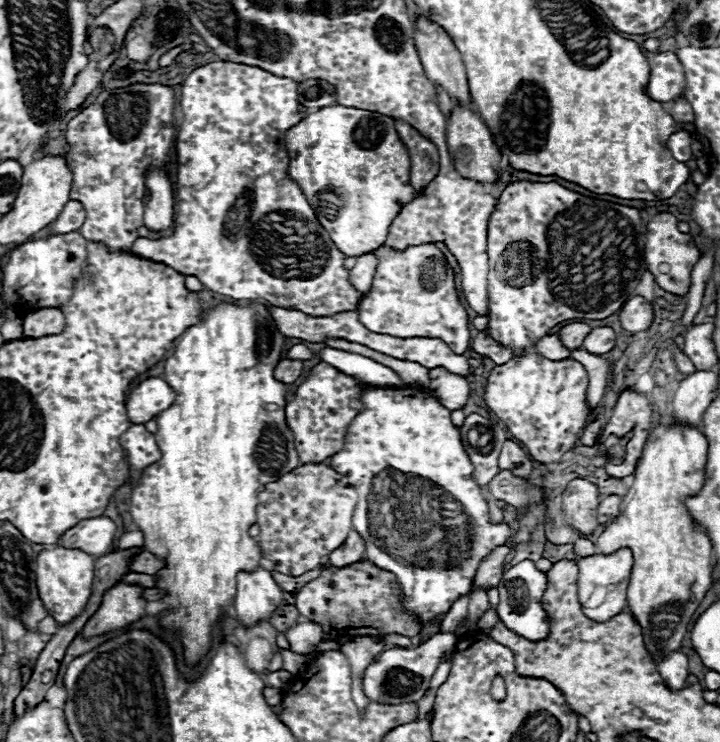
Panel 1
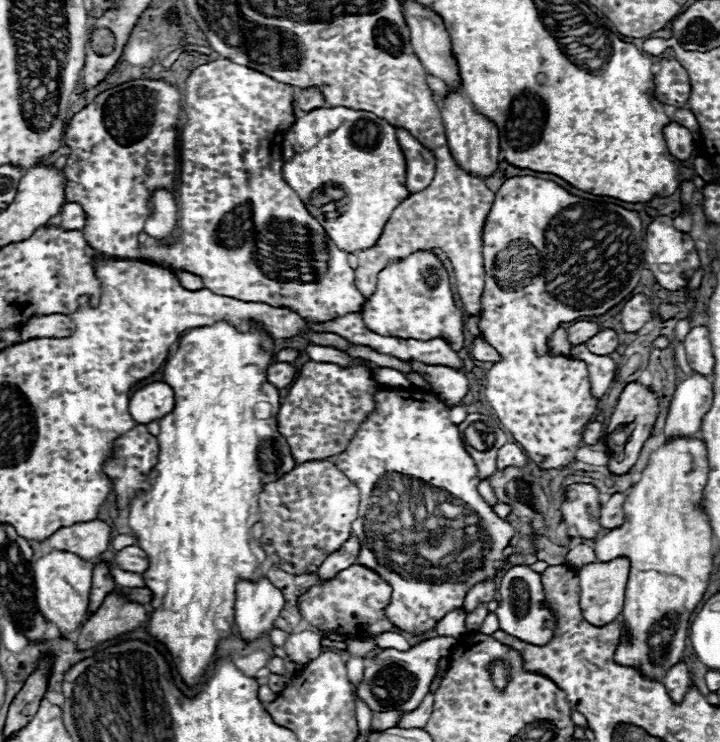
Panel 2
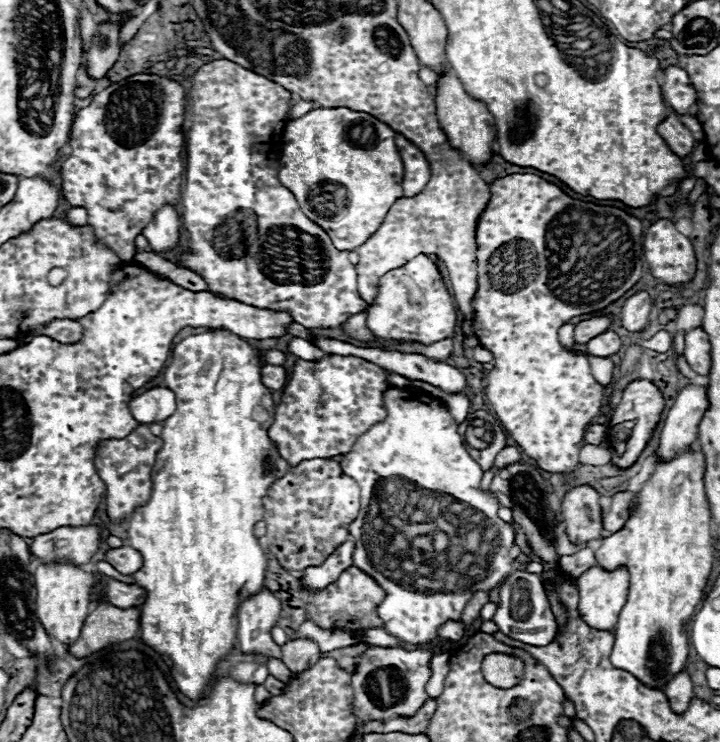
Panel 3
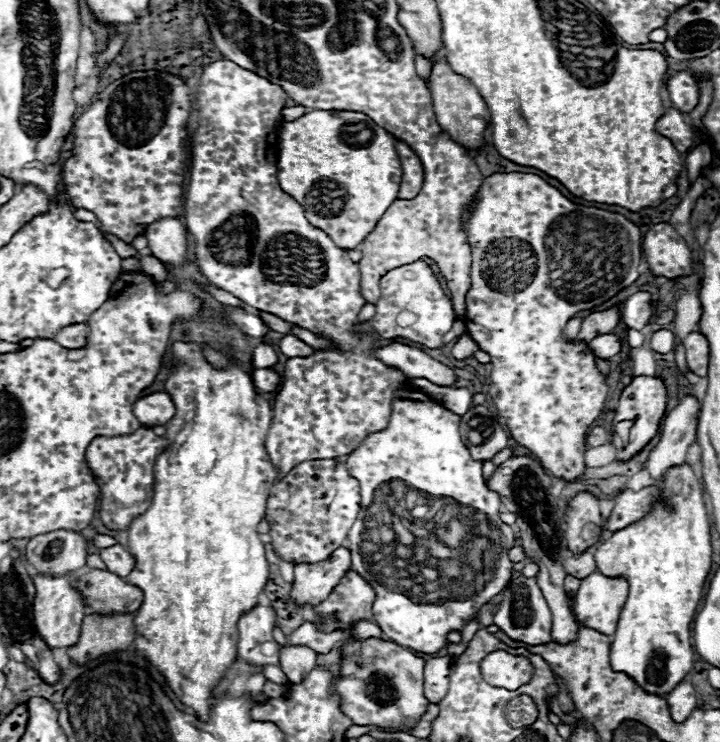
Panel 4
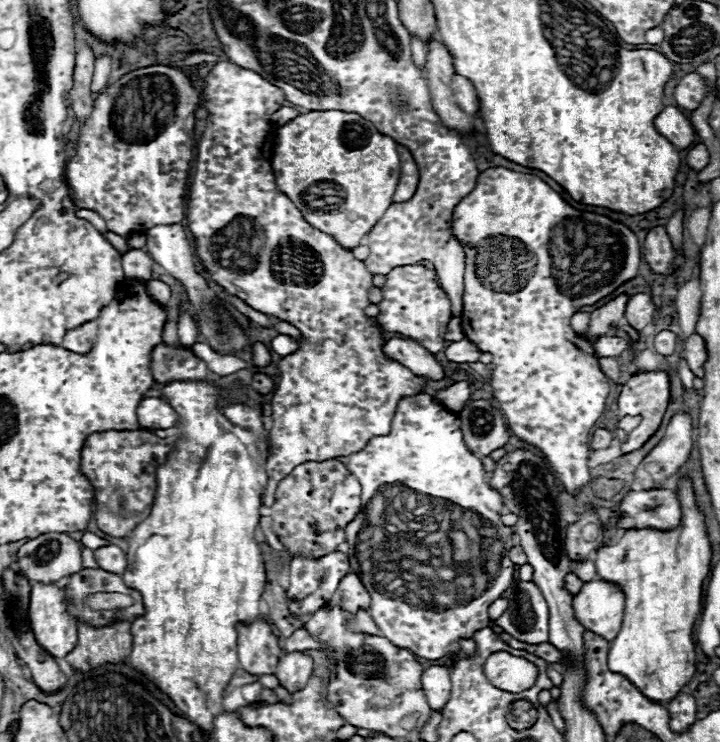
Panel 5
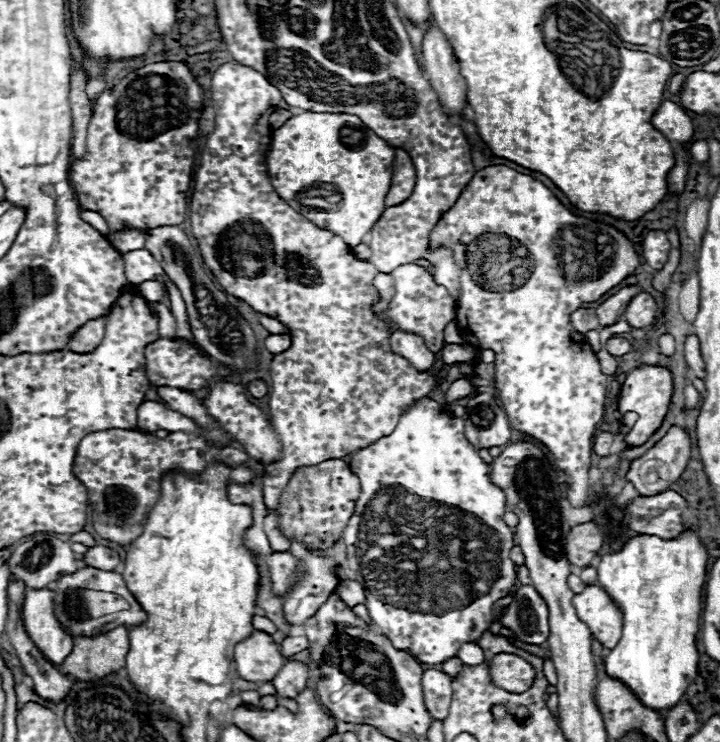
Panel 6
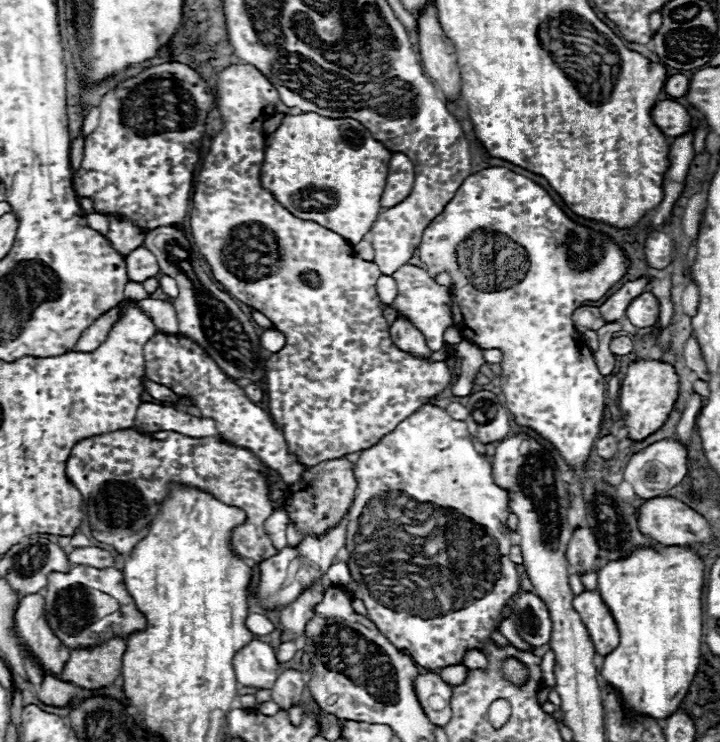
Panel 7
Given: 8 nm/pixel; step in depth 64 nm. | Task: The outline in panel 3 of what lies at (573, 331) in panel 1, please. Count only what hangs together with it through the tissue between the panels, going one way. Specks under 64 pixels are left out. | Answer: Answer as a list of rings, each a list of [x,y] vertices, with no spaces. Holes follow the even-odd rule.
[[[604,314],[604,316],[594,316],[590,320],[578,322],[576,330],[574,330],[574,340],[576,344],[588,344],[588,340],[592,340],[594,336],[606,332],[612,324],[614,316],[612,314]]]

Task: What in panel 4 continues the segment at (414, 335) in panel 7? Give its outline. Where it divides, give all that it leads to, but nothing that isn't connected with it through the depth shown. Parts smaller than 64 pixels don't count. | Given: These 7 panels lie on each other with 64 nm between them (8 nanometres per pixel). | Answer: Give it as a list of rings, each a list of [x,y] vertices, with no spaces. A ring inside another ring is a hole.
[[[392,342],[380,348],[376,356],[384,364],[400,368],[408,378],[426,378],[436,386],[450,386],[456,380],[456,374],[452,368],[434,360],[424,350],[402,344],[402,342]]]

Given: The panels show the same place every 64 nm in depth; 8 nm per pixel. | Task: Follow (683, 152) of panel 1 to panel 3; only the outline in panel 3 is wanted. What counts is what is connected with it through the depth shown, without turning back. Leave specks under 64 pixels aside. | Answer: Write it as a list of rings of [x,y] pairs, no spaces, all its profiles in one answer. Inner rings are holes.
[[[678,114],[666,116],[666,120],[662,120],[658,124],[658,134],[668,142],[670,150],[674,154],[678,154],[680,158],[688,156],[694,148],[694,138],[692,138],[690,130],[680,122]]]

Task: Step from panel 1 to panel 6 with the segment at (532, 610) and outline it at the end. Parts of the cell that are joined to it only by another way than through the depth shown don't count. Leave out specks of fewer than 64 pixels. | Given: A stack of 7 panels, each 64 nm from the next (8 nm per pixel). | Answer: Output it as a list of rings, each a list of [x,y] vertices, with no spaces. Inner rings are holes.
[[[518,584],[512,592],[514,602],[508,606],[508,612],[500,618],[504,626],[516,632],[516,636],[526,644],[542,644],[548,640],[548,606],[542,596],[532,586]]]

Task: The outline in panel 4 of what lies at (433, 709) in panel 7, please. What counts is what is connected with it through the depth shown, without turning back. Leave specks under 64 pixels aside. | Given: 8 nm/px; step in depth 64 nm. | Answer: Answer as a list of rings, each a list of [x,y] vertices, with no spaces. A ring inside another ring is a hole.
[[[436,656],[426,662],[424,668],[424,694],[430,704],[440,704],[448,694],[448,670],[450,670],[450,656]]]

